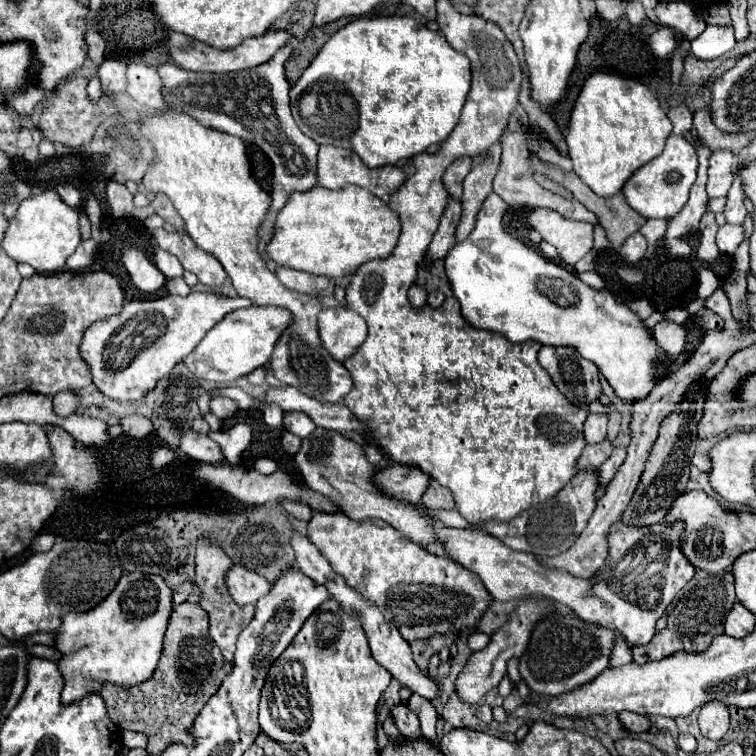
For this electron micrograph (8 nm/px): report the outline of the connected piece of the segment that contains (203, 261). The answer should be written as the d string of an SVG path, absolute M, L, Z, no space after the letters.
M156 229L154 237L156 237L158 245L164 251L176 255L180 259L180 265L186 271L194 273L202 285L216 287L216 285L224 283L226 271L222 269L218 259L214 255L208 255L200 247L196 247L186 233L180 235L180 233L166 233L164 229Z

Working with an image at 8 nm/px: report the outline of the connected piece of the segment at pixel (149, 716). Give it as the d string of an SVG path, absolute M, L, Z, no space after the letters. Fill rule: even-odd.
M180 603L174 607L168 623L168 635L164 645L164 655L146 683L136 687L118 687L114 683L102 683L100 695L108 707L110 721L128 731L138 731L148 735L148 753L158 755L170 743L182 743L194 747L192 725L200 715L208 699L220 689L224 677L232 673L232 663L228 663L218 645L210 641L208 635L208 613L198 603Z

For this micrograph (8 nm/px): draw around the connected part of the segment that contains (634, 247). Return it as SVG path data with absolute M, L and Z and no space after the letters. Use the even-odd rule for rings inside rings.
M636 233L636 235L630 235L624 243L622 243L622 247L620 247L620 257L622 257L622 261L626 261L626 263L638 263L642 257L644 257L644 253L646 253L646 239L644 239L644 235L640 235L640 233Z

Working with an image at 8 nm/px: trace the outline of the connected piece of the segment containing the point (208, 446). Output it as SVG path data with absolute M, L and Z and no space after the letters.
M188 431L186 435L182 435L180 453L194 461L204 461L204 463L222 463L224 461L220 447L210 437L196 435L194 431Z

